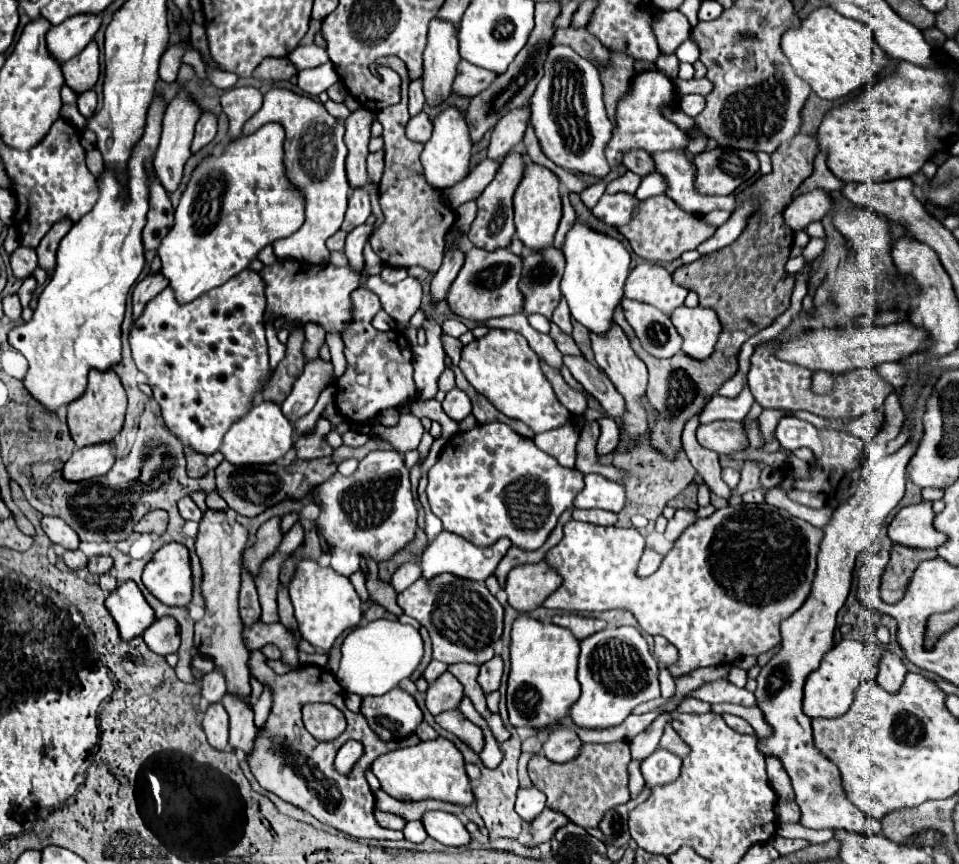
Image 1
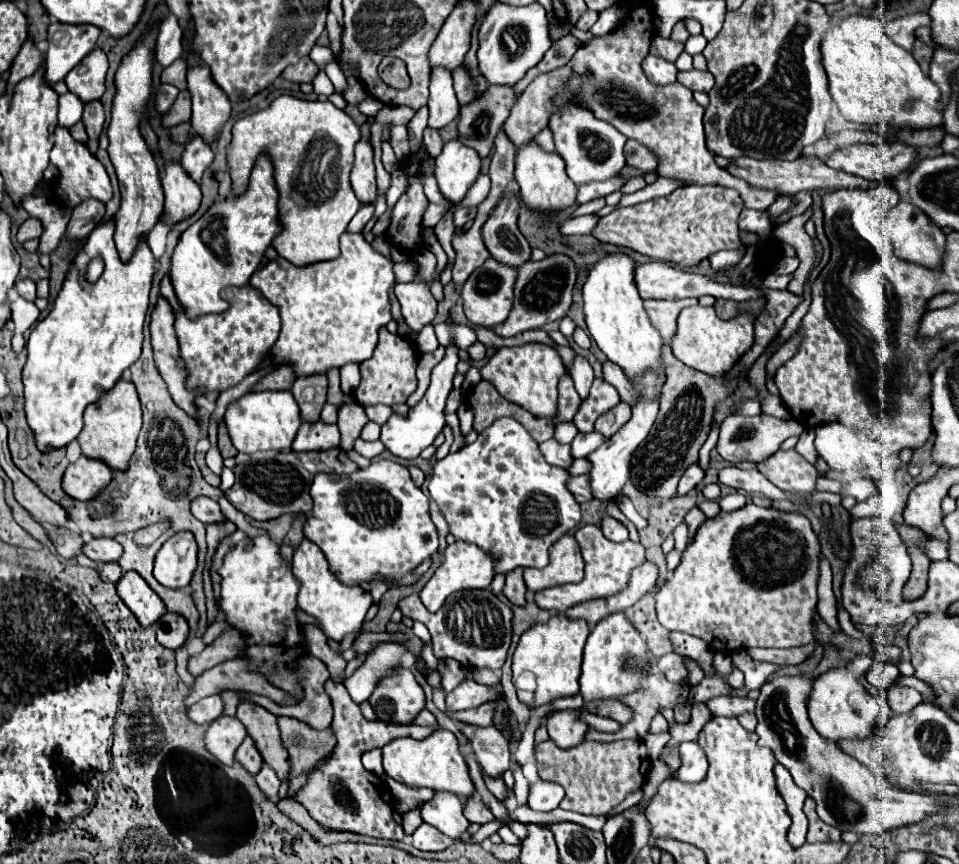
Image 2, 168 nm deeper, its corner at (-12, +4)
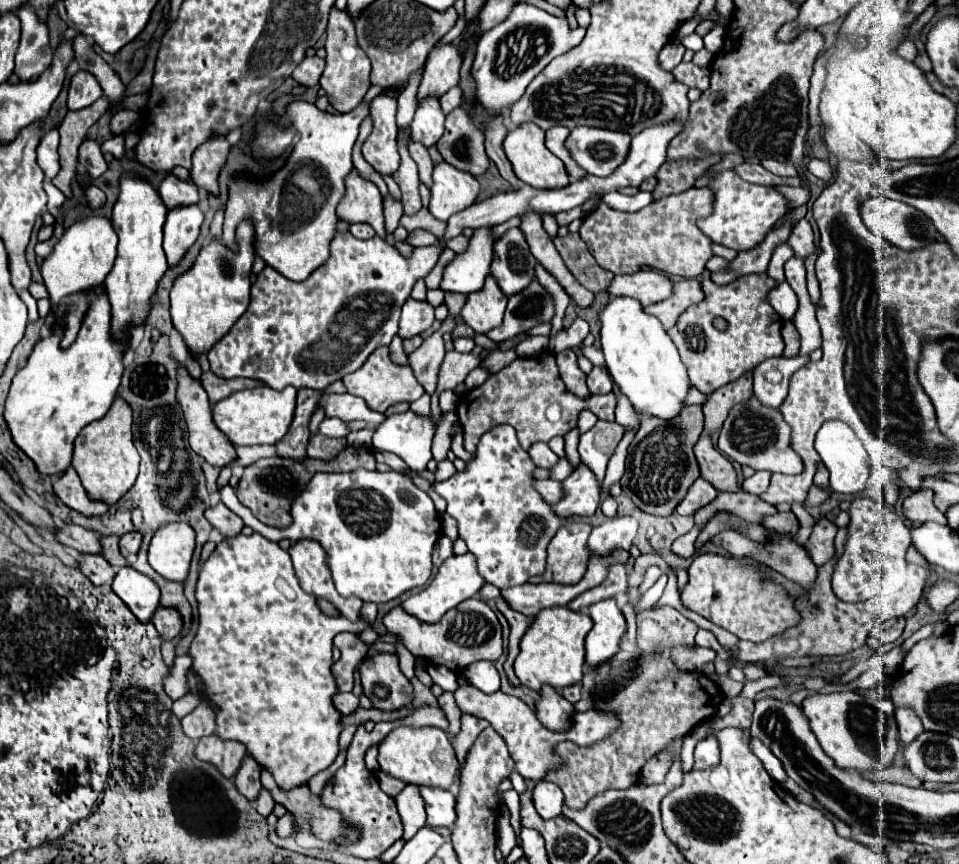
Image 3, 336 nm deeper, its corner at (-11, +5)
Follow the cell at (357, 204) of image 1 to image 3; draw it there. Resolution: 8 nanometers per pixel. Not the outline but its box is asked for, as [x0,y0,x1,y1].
[349,223,375,239]

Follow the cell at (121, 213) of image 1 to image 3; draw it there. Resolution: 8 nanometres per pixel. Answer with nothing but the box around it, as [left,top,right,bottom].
[3,291,125,477]

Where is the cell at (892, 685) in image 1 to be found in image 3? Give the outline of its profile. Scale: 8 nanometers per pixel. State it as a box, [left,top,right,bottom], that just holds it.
[895,709,923,745]

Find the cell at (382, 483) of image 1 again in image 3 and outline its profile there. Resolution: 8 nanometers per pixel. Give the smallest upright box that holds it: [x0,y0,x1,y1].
[221,469,441,603]

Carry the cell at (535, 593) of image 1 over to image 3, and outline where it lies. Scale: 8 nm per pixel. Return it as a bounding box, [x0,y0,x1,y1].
[529,521,591,583]

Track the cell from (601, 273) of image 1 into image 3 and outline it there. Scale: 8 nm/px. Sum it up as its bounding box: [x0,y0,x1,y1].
[599,297,691,419]

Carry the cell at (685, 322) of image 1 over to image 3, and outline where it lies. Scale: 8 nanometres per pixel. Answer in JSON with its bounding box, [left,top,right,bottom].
[667,273,783,399]

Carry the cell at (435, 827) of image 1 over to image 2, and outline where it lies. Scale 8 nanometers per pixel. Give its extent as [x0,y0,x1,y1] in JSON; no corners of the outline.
[422,792,470,840]

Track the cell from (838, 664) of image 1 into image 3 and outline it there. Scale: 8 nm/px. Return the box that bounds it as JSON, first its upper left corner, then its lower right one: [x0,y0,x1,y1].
[803,693,899,773]

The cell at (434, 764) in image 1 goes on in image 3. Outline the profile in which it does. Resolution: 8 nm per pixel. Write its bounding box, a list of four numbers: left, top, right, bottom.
[377,727,459,789]

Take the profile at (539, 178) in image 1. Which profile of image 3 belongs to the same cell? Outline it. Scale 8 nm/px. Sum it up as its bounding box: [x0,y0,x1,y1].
[503,123,569,189]

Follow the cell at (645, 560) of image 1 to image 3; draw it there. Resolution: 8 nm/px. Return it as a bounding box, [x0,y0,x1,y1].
[569,565,627,611]

